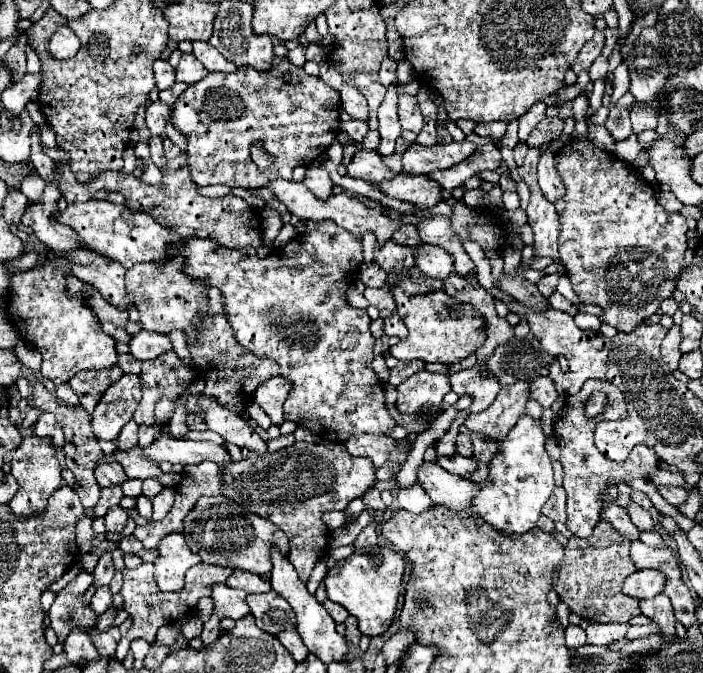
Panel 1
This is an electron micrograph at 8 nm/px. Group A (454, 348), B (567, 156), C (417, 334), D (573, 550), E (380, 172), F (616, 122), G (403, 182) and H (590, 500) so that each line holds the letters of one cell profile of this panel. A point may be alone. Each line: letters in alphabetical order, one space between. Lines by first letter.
A C
B
D
E
F
G
H

